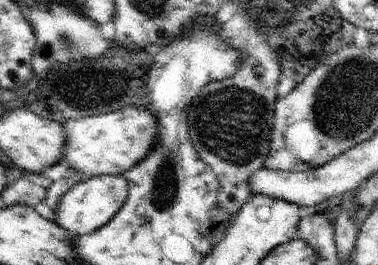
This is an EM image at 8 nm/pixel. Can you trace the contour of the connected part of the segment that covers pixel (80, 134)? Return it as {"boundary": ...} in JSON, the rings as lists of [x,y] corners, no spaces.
{"boundary":[[[135,105],[104,115],[68,119],[61,126],[65,131],[65,148],[59,162],[88,179],[97,175],[123,176],[151,153],[159,130],[156,118]]]}

